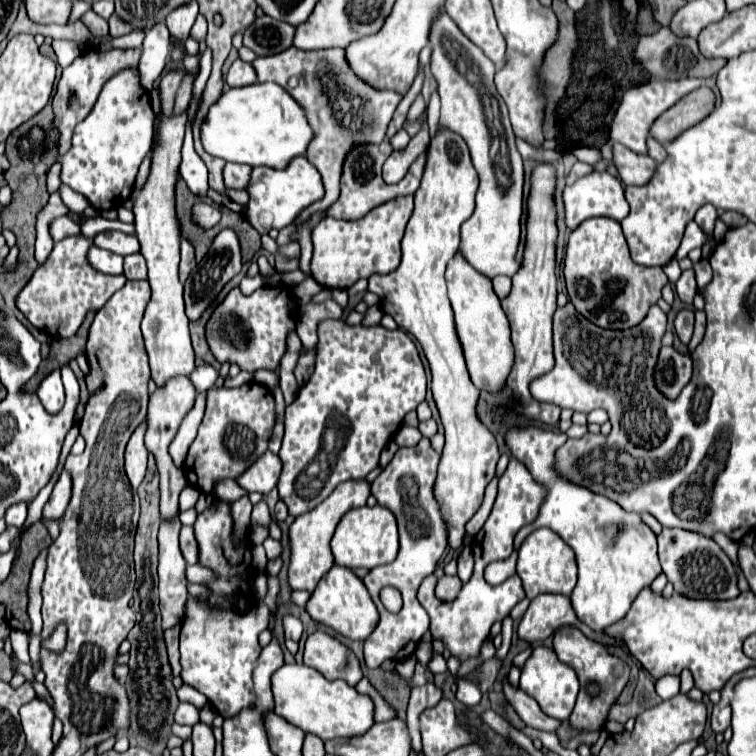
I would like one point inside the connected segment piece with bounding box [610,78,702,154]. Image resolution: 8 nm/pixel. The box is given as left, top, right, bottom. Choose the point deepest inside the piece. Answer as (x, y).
(641, 105)

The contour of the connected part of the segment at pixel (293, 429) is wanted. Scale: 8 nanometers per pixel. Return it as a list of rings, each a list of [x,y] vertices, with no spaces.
[[[324,320],[324,322],[318,324],[318,338],[320,338],[320,342],[316,346],[318,352],[316,352],[314,372],[312,372],[310,380],[298,390],[294,402],[286,406],[286,412],[284,412],[284,440],[282,440],[282,448],[280,448],[280,454],[278,454],[282,464],[284,464],[282,476],[278,480],[278,492],[280,492],[280,498],[284,500],[284,504],[288,506],[288,514],[294,516],[294,518],[310,512],[312,508],[316,508],[322,500],[326,500],[330,496],[330,492],[338,484],[348,482],[348,480],[366,478],[368,472],[372,472],[378,466],[380,452],[392,440],[394,432],[398,432],[398,428],[402,426],[402,418],[410,410],[416,410],[416,406],[426,398],[426,370],[424,370],[424,364],[422,364],[422,360],[418,356],[418,350],[414,346],[414,342],[400,328],[398,330],[386,330],[382,326],[350,326],[344,320]]]

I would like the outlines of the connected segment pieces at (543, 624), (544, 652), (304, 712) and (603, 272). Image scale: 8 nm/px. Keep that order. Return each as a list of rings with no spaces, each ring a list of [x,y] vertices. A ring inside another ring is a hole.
[[[540,594],[530,602],[518,626],[518,636],[528,642],[546,640],[562,626],[584,628],[584,624],[574,616],[570,598],[558,594]]]
[[[538,646],[538,648],[534,648],[534,652],[530,654],[530,658],[526,660],[526,664],[522,668],[520,688],[540,704],[544,714],[558,718],[558,720],[568,720],[572,714],[574,702],[576,702],[576,694],[578,694],[578,678],[570,666],[566,666],[558,660],[558,656],[552,648]]]
[[[284,664],[276,670],[272,676],[272,692],[278,716],[322,740],[362,736],[362,732],[374,724],[374,702],[370,702],[370,696],[360,694],[344,680],[326,680],[316,668],[306,664]]]
[[[590,218],[570,234],[564,256],[564,276],[570,302],[576,306],[576,310],[596,326],[610,330],[624,330],[640,324],[648,308],[662,297],[662,288],[669,283],[662,267],[646,267],[632,262],[622,228],[612,218]]]

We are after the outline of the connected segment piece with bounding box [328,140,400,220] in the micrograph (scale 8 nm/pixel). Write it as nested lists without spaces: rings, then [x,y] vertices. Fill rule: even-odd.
[[[386,142],[374,146],[374,144],[362,144],[358,148],[354,148],[344,162],[344,172],[342,172],[342,194],[338,198],[336,204],[330,206],[328,216],[332,218],[342,218],[342,220],[358,220],[362,216],[366,216],[372,208],[384,204],[386,200],[394,200],[398,198],[398,190],[394,186],[388,186],[382,180],[382,164],[384,160],[390,156],[392,148]]]

